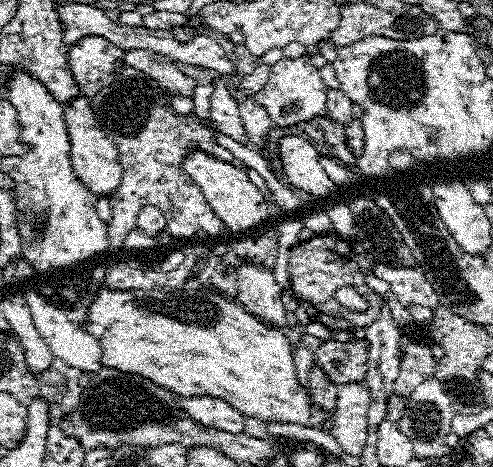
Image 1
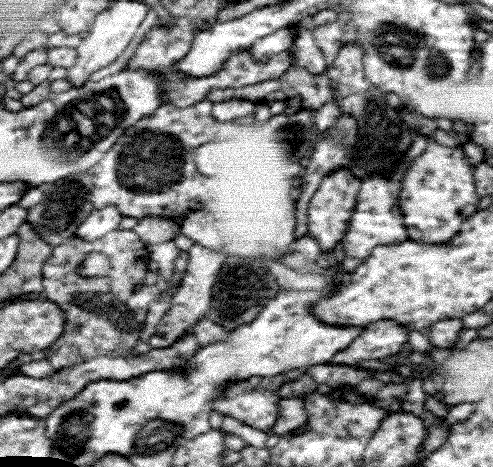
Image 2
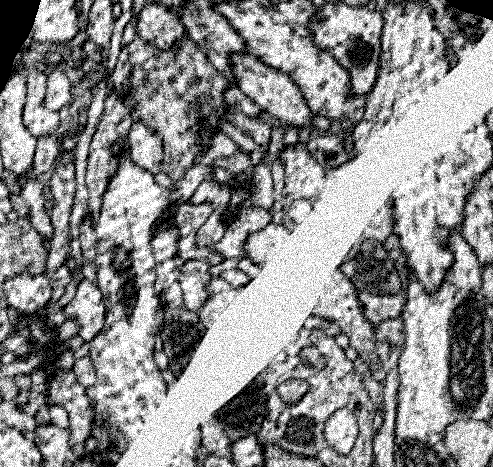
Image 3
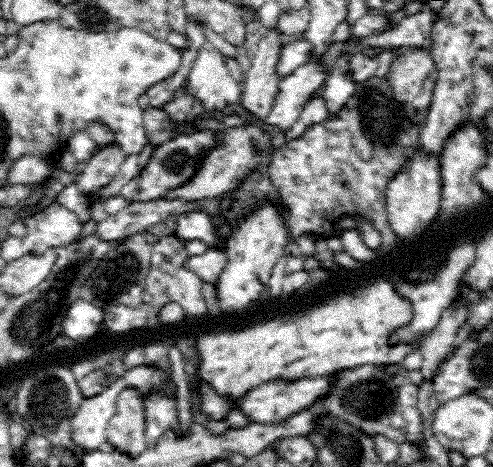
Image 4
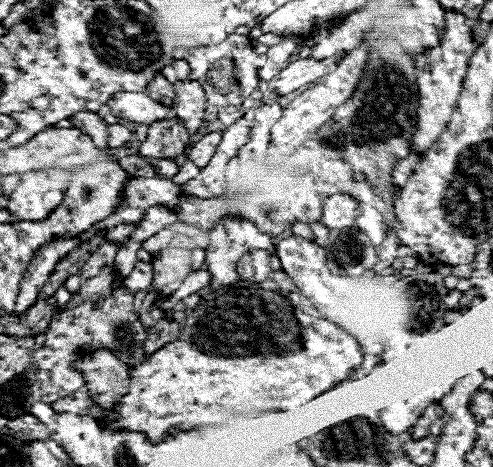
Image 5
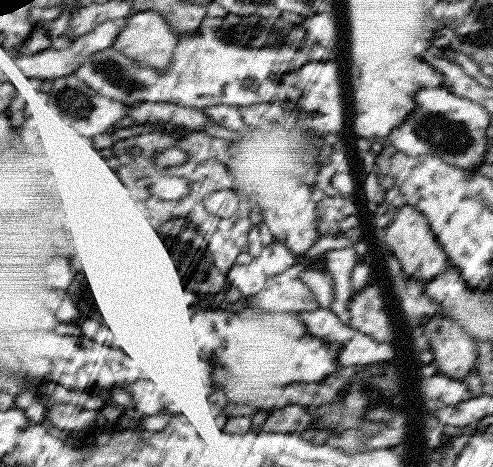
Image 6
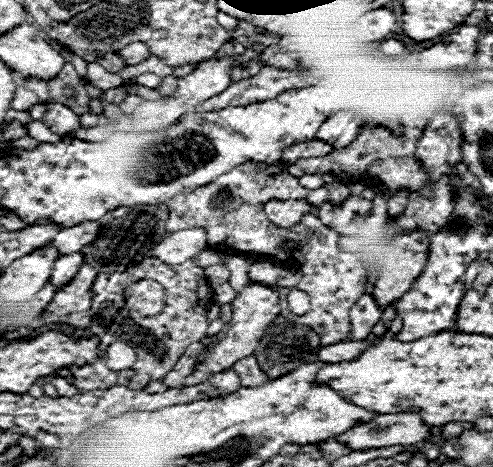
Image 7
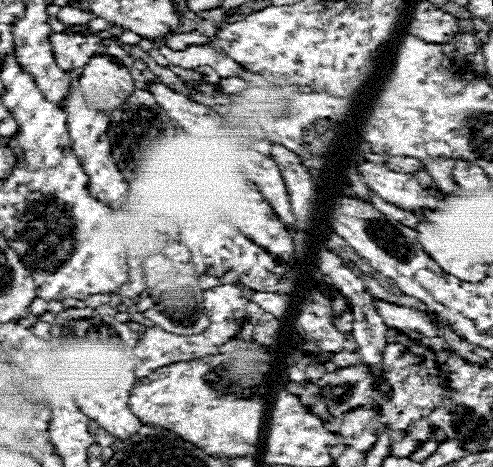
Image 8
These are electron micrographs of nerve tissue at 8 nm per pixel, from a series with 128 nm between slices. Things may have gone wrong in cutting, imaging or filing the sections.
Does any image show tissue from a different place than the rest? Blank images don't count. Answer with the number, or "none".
none

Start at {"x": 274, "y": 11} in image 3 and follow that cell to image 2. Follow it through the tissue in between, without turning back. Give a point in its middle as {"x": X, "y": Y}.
{"x": 378, "y": 221}

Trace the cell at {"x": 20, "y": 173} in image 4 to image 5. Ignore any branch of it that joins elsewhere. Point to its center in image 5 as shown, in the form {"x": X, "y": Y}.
{"x": 4, "y": 126}

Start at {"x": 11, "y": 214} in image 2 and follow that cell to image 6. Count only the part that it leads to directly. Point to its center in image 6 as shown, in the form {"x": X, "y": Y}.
{"x": 101, "y": 334}

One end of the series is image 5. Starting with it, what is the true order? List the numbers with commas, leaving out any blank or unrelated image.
5, 8, 1, 4, 6, 3, 7, 2

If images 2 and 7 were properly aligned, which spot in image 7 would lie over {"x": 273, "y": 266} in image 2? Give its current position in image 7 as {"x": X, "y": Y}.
{"x": 325, "y": 332}

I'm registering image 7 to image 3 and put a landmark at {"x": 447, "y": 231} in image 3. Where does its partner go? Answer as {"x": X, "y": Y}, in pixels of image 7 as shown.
{"x": 340, "y": 402}

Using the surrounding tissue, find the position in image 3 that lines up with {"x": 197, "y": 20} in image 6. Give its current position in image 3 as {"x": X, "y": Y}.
{"x": 476, "y": 401}

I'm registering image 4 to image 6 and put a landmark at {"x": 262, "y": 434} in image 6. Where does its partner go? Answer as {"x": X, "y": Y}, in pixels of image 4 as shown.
{"x": 172, "y": 73}

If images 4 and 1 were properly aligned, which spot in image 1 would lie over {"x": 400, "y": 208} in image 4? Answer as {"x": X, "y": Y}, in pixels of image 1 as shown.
{"x": 111, "y": 180}

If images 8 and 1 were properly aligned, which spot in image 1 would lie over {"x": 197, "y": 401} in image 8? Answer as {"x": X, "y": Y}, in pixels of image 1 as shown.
{"x": 167, "y": 337}

